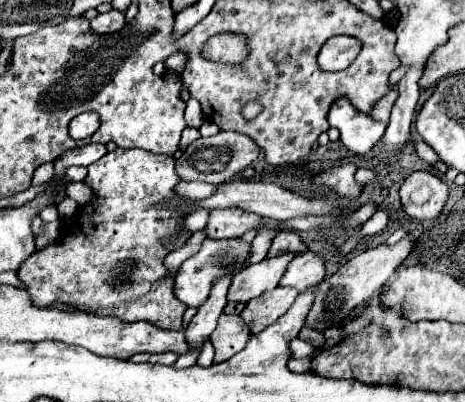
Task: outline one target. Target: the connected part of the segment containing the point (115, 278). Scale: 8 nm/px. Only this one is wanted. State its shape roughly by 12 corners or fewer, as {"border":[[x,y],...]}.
{"border":[[116,149],[18,271],[32,303],[180,329],[174,157]]}

